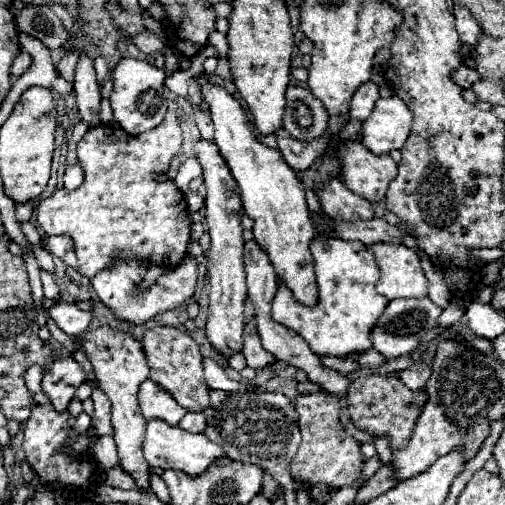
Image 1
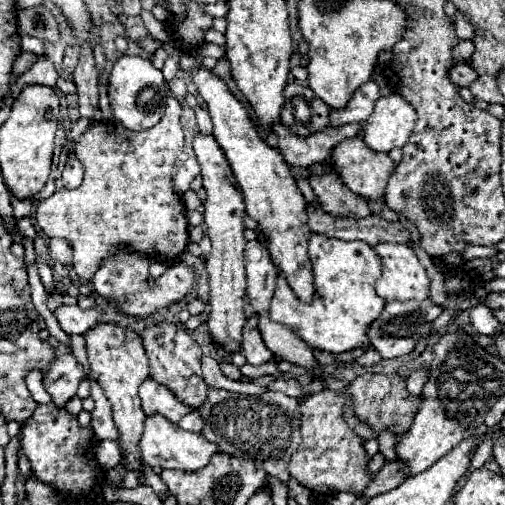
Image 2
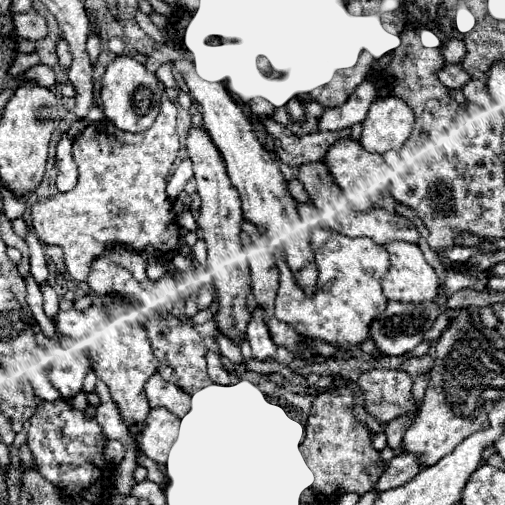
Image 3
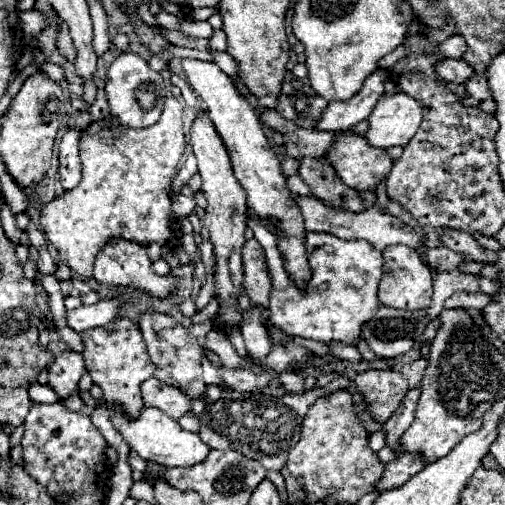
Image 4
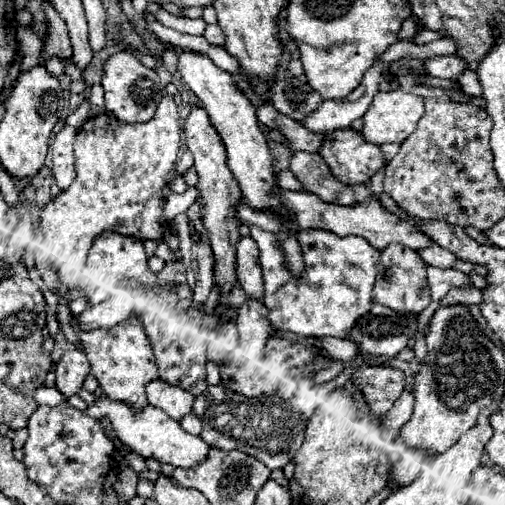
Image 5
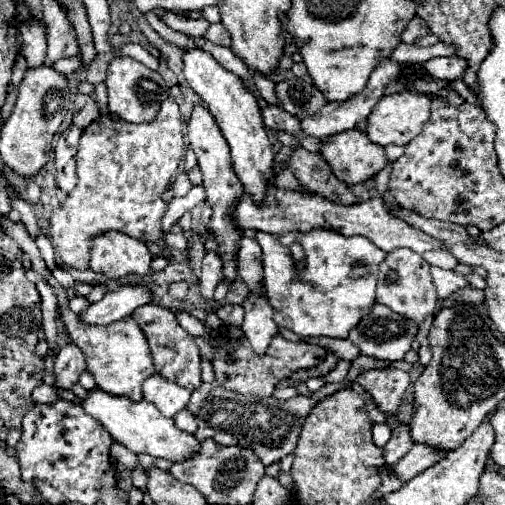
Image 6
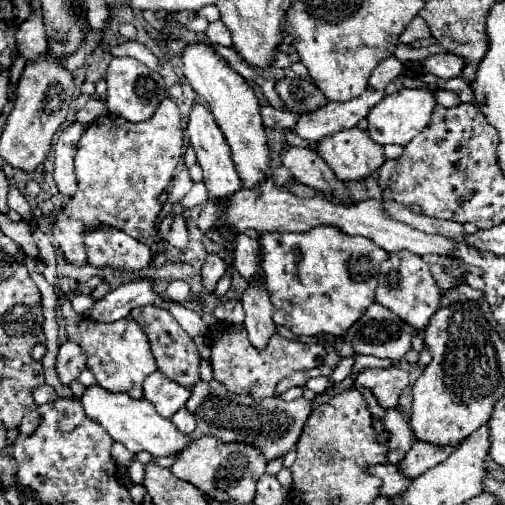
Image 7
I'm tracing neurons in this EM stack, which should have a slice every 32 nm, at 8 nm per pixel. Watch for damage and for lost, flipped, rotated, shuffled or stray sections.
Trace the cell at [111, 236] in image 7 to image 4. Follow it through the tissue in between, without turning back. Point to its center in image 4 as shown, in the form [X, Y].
[122, 262]

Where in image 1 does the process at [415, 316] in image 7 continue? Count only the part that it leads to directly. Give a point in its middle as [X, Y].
[402, 277]

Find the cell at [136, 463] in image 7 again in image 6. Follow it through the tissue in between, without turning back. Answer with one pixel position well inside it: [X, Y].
[138, 472]

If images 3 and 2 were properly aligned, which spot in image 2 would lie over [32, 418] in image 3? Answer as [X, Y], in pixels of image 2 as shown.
[27, 421]

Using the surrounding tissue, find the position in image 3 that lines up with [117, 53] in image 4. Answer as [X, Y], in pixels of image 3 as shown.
[112, 56]

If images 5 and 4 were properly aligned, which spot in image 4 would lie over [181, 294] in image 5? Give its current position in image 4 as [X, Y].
[185, 296]

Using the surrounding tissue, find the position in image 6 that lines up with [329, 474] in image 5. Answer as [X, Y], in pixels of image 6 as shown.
[325, 472]

